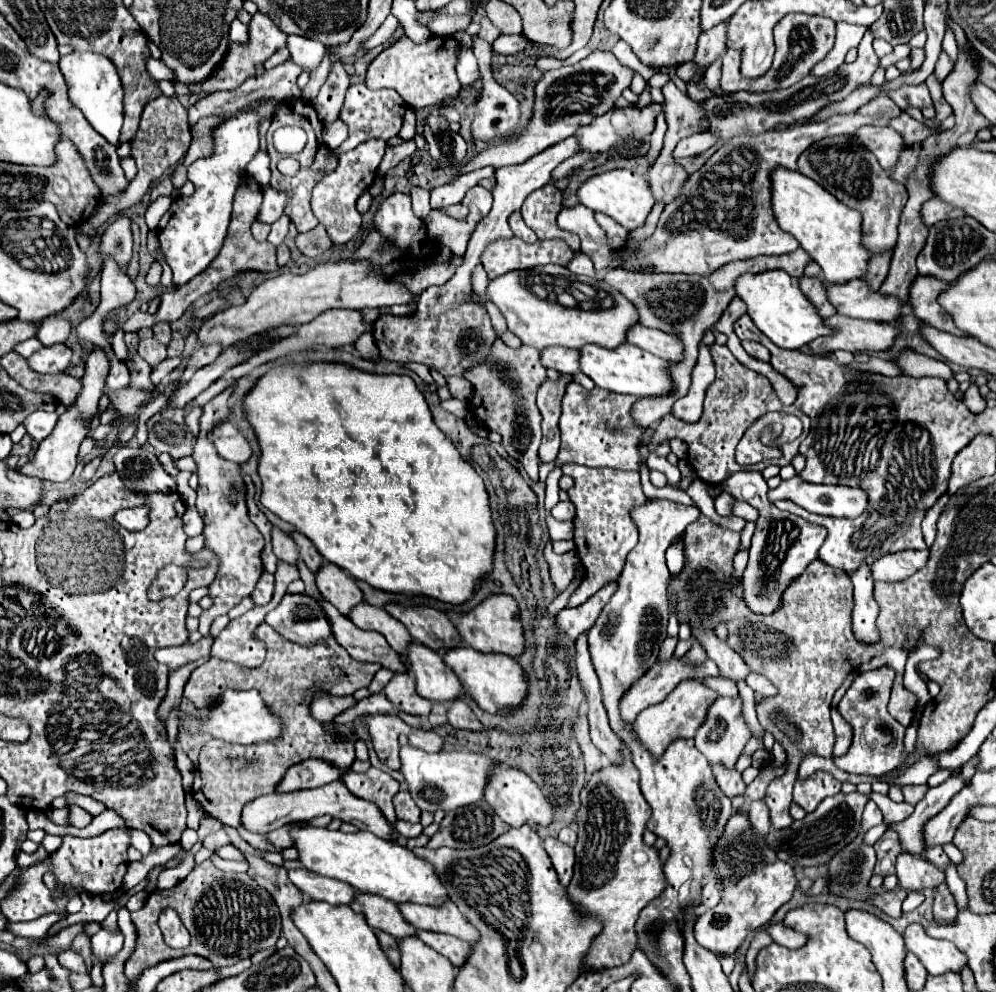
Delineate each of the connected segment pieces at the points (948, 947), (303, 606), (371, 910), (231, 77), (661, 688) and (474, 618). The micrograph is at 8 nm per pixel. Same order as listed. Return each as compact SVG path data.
M911 923L905 929L903 939L905 939L907 951L915 953L931 975L961 971L961 967L967 965L967 957L961 955L959 949L953 947L953 943L929 937L925 927L919 923Z
M287 593L281 603L265 617L265 621L281 637L299 645L321 643L333 635L321 601L309 595Z
M355 895L355 903L361 907L361 913L365 915L369 927L381 929L385 933L391 933L397 939L403 939L405 935L415 935L415 927L407 925L407 921L401 917L395 903L387 899L379 899L379 895Z
M255 13L251 23L249 23L249 39L245 43L235 43L235 41L229 41L229 47L227 47L227 55L223 57L223 63L219 65L219 71L215 71L215 75L211 75L211 79L207 79L207 83L191 83L187 85L191 95L195 93L215 93L215 91L231 91L235 87L239 87L243 81L247 81L249 77L255 75L255 65L259 63L265 63L277 49L285 47L285 39L287 35L275 27L275 23L263 15L263 13Z
M675 657L665 663L655 663L629 687L629 691L625 691L623 699L619 699L619 715L623 715L627 725L631 725L643 709L663 701L683 679L703 675L719 675L717 665L711 659L707 659L699 669L687 667Z
M487 595L477 607L467 613L447 611L451 623L459 631L463 643L483 653L505 653L509 657L517 657L523 653L523 629L519 623L519 607L511 595Z

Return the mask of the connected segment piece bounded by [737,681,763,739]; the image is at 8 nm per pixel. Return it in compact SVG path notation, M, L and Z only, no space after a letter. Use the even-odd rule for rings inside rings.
M739 681L737 687L739 687L739 695L743 699L743 719L751 731L751 737L763 739L763 727L759 725L757 715L755 715L755 693L751 687L745 685L745 681Z

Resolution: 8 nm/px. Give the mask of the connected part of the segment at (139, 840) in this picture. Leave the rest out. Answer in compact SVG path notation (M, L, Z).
M129 829L129 835L131 835L131 845L135 849L139 849L141 855L143 855L143 859L145 859L149 855L149 849L151 849L149 837L145 835L145 831L139 831L139 829Z

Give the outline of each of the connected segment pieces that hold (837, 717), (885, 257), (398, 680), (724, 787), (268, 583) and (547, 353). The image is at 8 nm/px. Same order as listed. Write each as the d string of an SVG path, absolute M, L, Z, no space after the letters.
M836 707L831 710L831 720L833 727L835 727L835 747L833 747L832 755L833 757L839 757L839 755L847 753L853 733L851 733L851 725L841 719L841 713Z
M877 253L875 257L869 259L869 269L863 281L871 287L871 291L877 291L881 283L885 281L887 271L889 271L889 261L891 261L891 253Z
M395 673L395 677L387 683L383 693L387 695L387 699L393 703L397 711L405 711L411 715L421 715L421 717L427 717L431 711L431 701L417 695L413 675Z
M713 767L713 775L715 781L719 785L719 789L729 797L737 797L737 795L745 795L745 783L741 779L741 773L735 769L723 769L723 767Z
M263 573L255 591L251 593L251 599L255 605L267 605L271 601L271 595L273 595L273 575L271 573Z
M547 347L541 351L541 361L545 369L555 369L559 373L575 375L579 371L579 349Z

